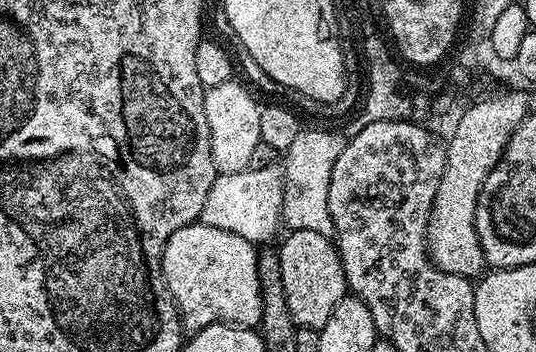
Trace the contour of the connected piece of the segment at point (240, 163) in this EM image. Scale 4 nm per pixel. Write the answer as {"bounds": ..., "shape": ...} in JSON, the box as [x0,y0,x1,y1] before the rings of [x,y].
{"bounds":[204,81,262,172],"shape":[[[231,81],[224,85],[205,88],[204,113],[208,117],[208,129],[210,130],[210,140],[212,141],[212,157],[214,158],[215,168],[219,172],[244,171],[255,162],[254,154],[262,143],[260,137],[260,113],[262,107],[260,103],[250,96],[250,91],[246,87],[241,87],[238,81]]]}

